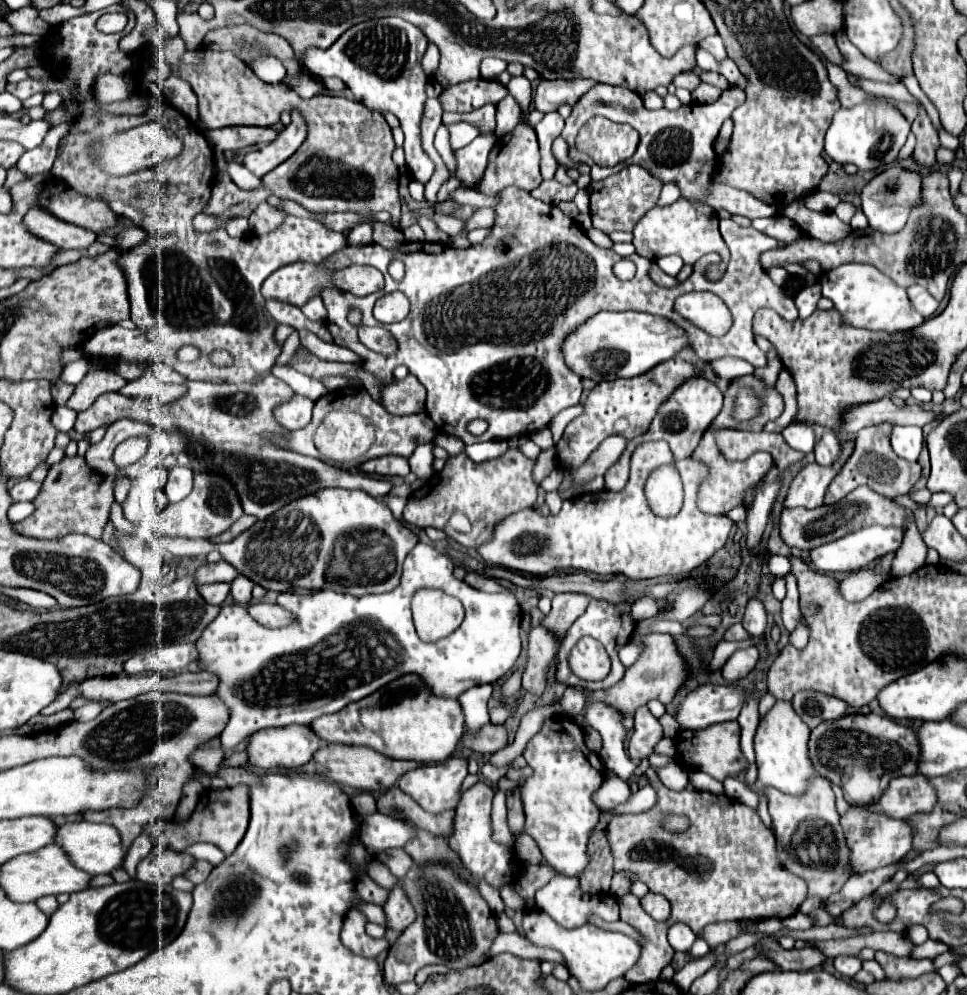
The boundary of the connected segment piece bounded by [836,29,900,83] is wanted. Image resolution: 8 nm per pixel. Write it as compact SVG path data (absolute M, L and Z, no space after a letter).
M840 29L836 33L836 41L840 45L840 51L844 51L846 55L846 63L842 65L846 73L854 73L854 75L862 75L866 79L872 79L872 81L884 81L884 83L900 83L894 75L886 73L882 67L878 67L874 61L866 59L846 37L844 29Z

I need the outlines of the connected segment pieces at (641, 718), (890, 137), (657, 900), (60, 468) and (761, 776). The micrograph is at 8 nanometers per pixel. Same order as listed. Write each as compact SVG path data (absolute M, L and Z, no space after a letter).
M640 707L636 711L634 729L628 739L628 755L632 761L642 761L652 753L652 747L662 739L662 725L658 719L646 709Z
M864 103L852 109L840 109L826 133L826 153L836 163L852 163L862 171L874 171L878 167L896 161L900 147L906 143L910 123L898 109L886 103Z
M646 893L642 899L642 909L656 921L664 921L668 915L670 915L670 903L668 899L664 899L662 895L656 895L656 893Z
M79 455L68 458L64 457L56 467L52 467L48 471L48 477L46 481L42 483L42 489L40 493L36 495L36 499L32 501L36 511L26 519L26 521L20 521L14 525L14 529L20 533L20 535L26 535L26 537L34 537L34 539L60 539L64 535L70 535L70 533L82 533L82 535L88 535L88 537L100 537L102 535L102 529L104 525L108 523L108 515L110 515L110 505L114 503L114 481L118 477L100 477L100 474L96 474L91 469L87 468L86 462L82 461Z
M776 701L774 707L760 719L754 735L754 751L758 763L758 789L776 787L782 793L804 793L808 777L814 777L812 763L808 761L808 725L796 715L790 701Z

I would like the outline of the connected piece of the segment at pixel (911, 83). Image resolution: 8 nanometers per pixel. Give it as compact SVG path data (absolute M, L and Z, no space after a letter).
M914 73L910 74L909 76L905 77L903 79L903 84L907 88L907 90L912 94L914 97L916 97L923 107L925 108L926 112L928 113L934 127L936 129L939 129L942 127L939 114L933 105L933 103L928 99L928 97L925 95L924 92L922 92L919 83L914 75Z

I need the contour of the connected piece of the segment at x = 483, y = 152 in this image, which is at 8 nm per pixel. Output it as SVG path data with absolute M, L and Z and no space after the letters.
M479 135L472 145L458 149L458 171L456 177L464 181L468 187L478 187L478 181L482 181L489 153L495 145L495 135Z

